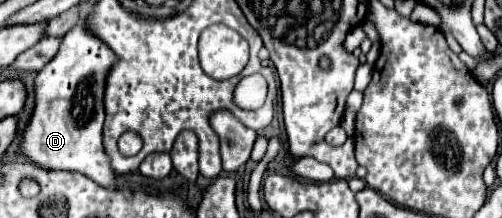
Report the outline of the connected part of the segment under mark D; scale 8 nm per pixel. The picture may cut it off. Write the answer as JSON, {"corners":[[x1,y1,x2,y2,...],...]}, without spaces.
{"corners":[[83,24,63,36,55,58,35,78,35,104,21,134,21,158,43,170,71,170,85,174,103,188,117,188,111,158,103,148,103,86,115,60,103,42,83,30]]}

